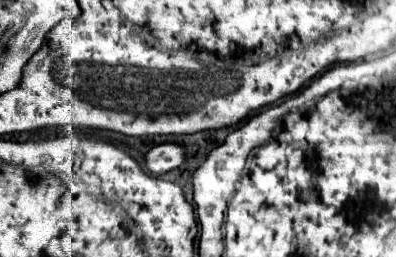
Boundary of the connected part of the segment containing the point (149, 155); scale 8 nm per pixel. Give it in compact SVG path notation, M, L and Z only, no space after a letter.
M160 144L146 152L146 170L150 174L164 174L178 168L184 162L184 150L178 144Z

